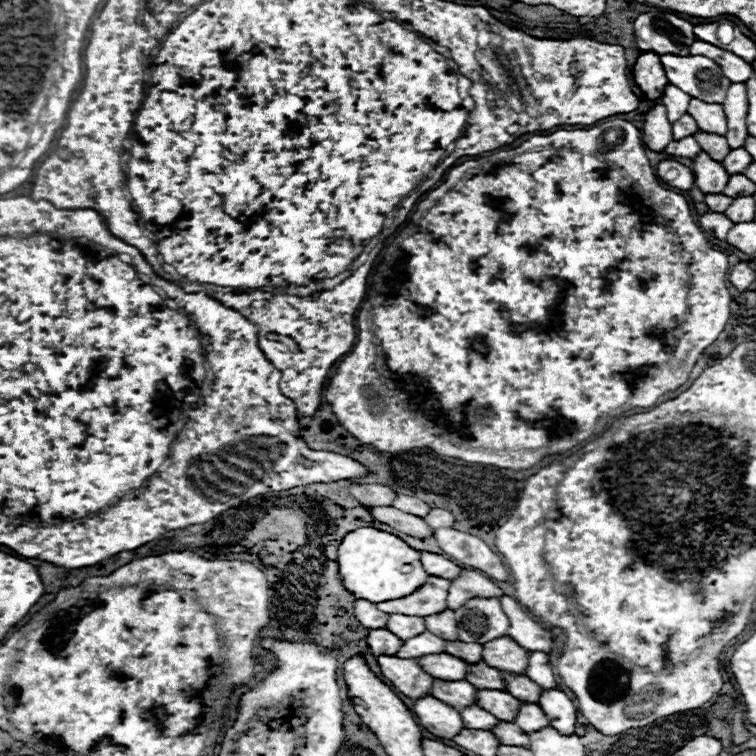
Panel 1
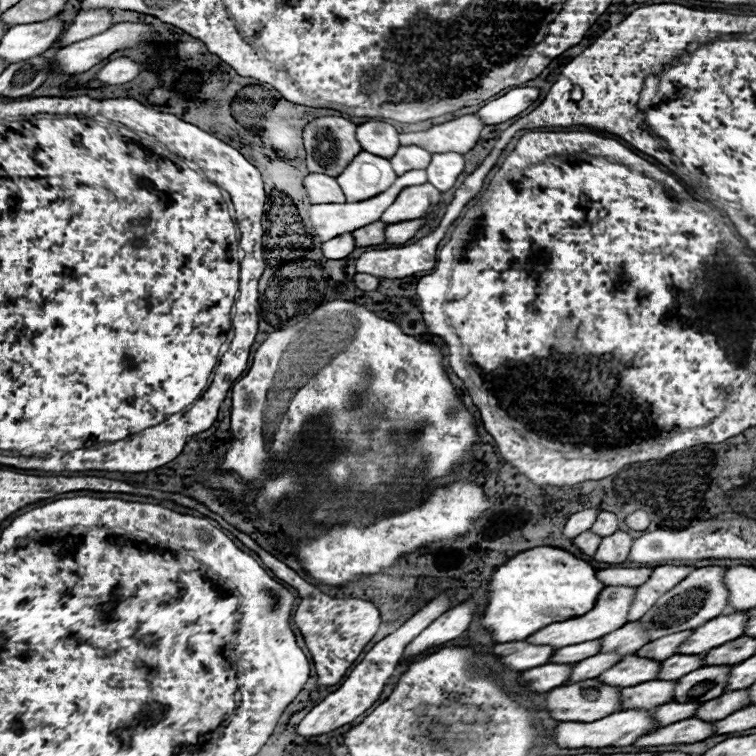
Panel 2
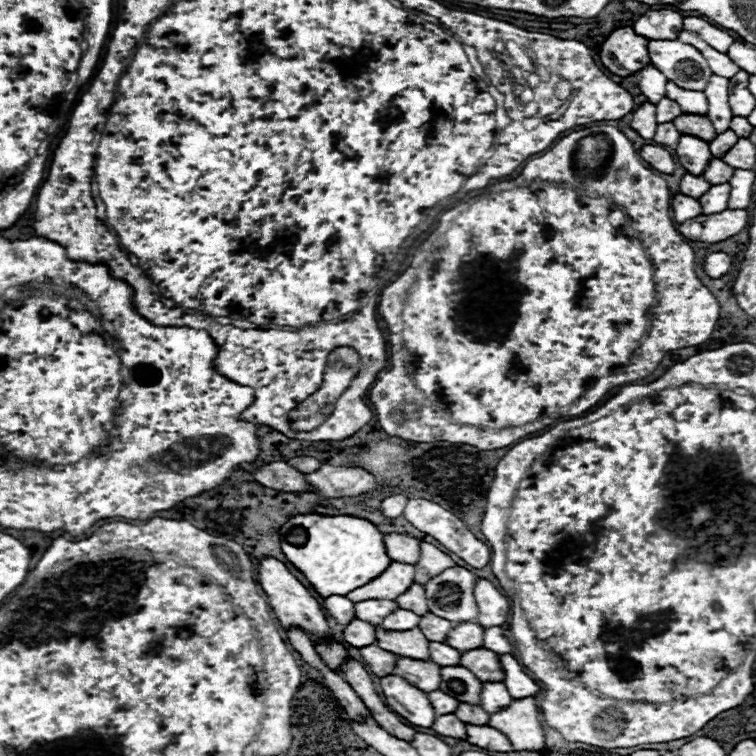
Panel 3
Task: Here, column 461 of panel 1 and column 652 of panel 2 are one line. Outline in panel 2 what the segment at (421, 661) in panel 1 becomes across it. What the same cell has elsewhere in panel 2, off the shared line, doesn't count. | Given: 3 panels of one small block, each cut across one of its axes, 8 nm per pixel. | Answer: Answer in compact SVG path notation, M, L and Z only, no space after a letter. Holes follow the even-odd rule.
M634 654L626 656L624 660L620 660L616 666L612 666L610 670L606 670L604 674L600 674L600 682L612 682L612 686L636 686L640 682L648 682L648 680L656 680L660 672L660 662L652 660L652 658L638 658Z

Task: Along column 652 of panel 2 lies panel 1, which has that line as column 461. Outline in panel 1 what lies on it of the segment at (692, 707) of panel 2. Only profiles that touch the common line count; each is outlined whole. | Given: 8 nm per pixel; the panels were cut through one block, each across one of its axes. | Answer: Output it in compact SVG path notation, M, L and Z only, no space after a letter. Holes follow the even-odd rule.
M476 704L462 708L460 714L462 714L462 722L466 724L466 728L490 730L490 728L494 728L494 722L498 722L498 718L494 718L490 712L478 708Z

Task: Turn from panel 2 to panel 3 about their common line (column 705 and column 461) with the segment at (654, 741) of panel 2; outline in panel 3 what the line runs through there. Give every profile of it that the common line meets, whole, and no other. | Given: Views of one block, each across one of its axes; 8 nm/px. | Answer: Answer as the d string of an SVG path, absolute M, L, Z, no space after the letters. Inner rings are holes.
M444 714L438 716L434 720L432 730L436 730L442 736L450 736L450 738L458 738L458 740L466 740L466 724L462 720L458 720L454 714Z

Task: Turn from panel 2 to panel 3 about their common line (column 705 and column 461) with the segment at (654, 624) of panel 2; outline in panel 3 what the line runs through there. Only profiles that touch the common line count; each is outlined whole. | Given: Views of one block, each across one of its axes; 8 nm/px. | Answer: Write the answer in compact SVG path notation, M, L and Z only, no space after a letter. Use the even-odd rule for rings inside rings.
M454 566L430 578L424 586L430 612L440 618L450 618L450 622L474 622L478 618L474 582L476 576L462 566Z

